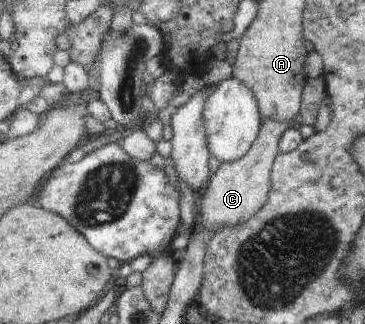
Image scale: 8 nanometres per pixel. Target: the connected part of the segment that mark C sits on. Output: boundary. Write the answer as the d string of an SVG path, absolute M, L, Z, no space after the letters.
M270 119L262 124L256 144L241 160L219 166L202 193L198 224L215 234L223 227L246 223L264 207L272 189L272 168L280 153L281 137L291 126L292 123Z

